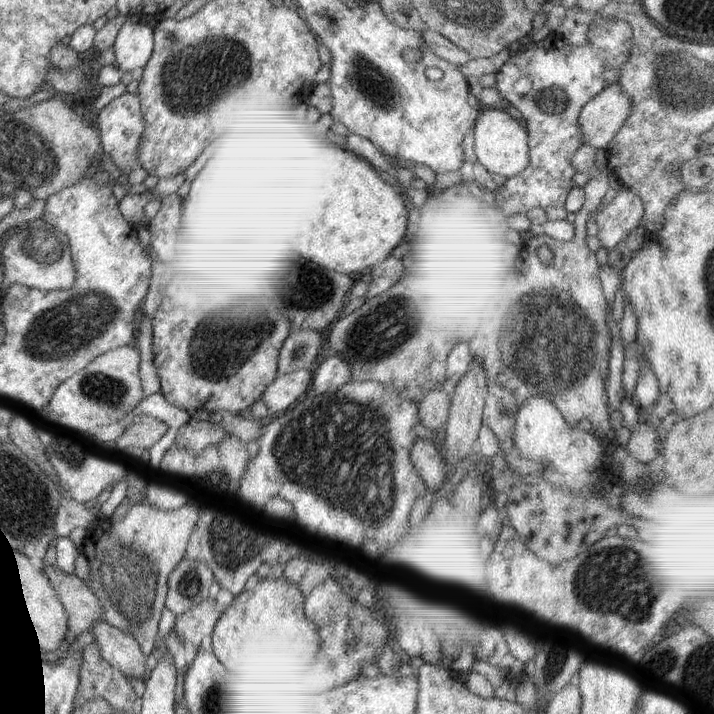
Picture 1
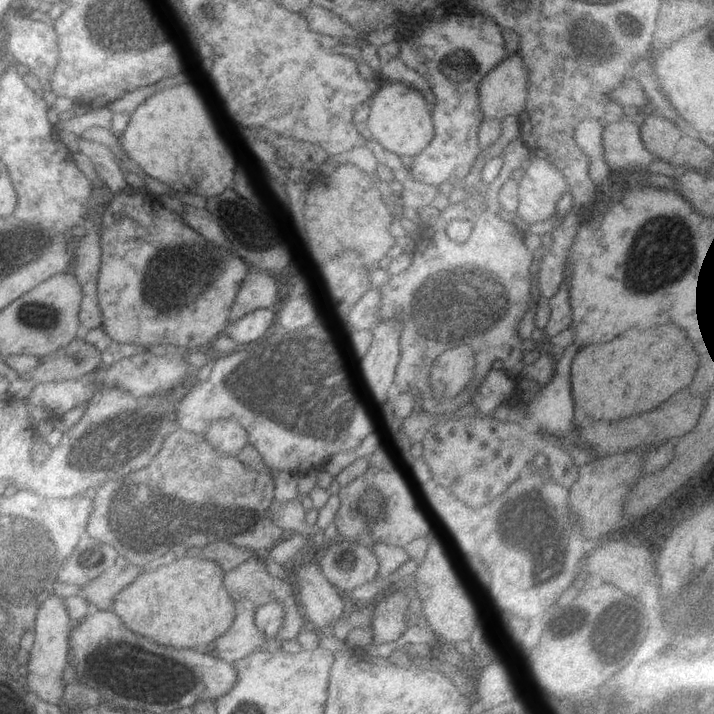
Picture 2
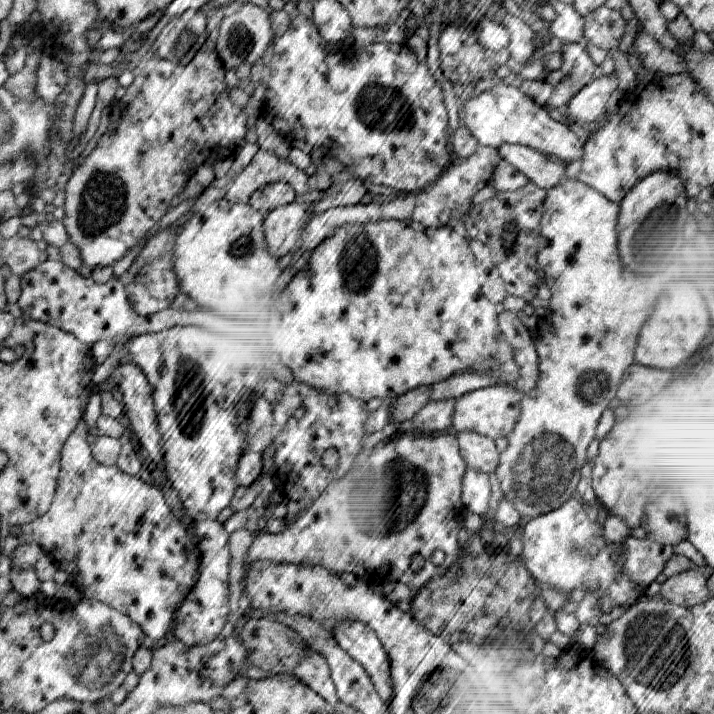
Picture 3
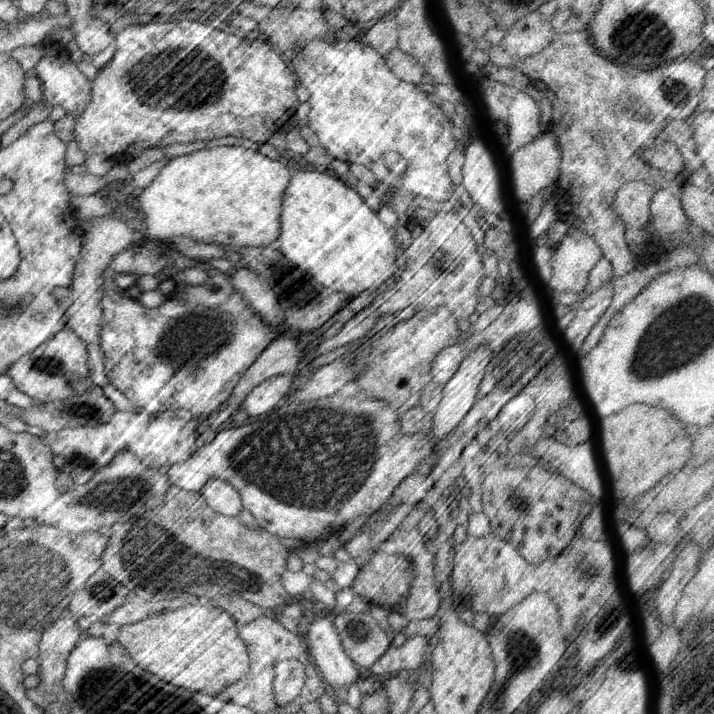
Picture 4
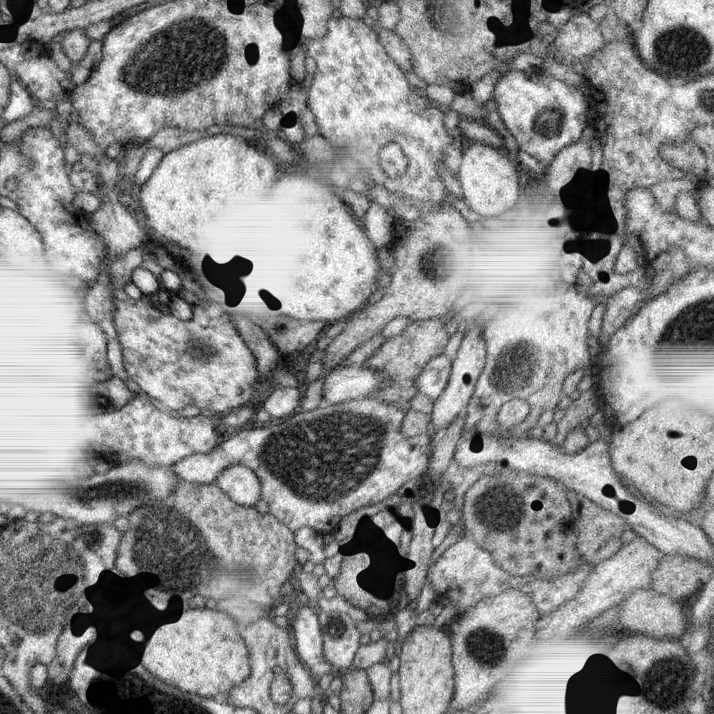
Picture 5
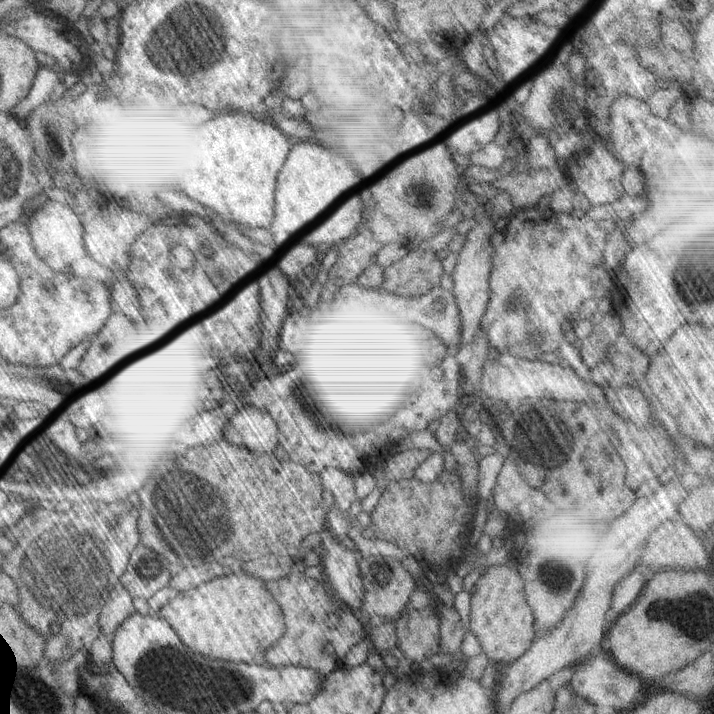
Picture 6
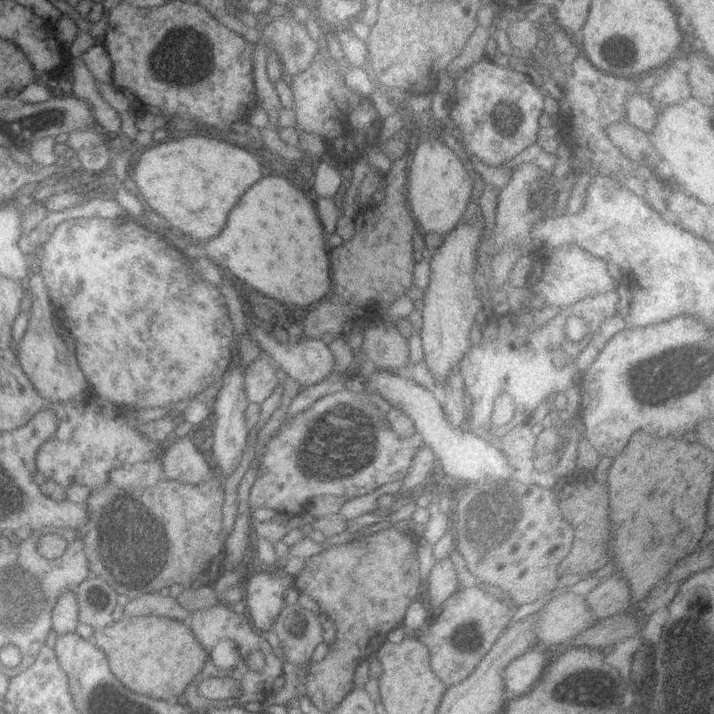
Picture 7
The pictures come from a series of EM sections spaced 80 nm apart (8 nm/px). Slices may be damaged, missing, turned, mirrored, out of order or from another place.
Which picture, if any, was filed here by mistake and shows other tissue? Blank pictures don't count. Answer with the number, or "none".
3

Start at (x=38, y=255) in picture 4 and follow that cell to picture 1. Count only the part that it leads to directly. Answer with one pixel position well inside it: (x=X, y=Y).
(x=54, y=334)

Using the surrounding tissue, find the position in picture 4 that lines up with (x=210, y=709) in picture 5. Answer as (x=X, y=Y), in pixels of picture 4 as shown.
(x=203, y=705)

